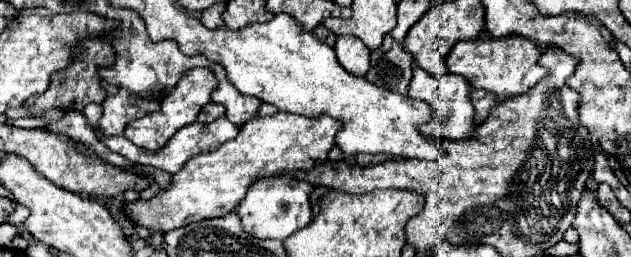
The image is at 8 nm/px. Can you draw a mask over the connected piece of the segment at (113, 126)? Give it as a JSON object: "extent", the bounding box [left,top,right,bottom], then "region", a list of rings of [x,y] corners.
{"extent":[100,89,160,135],"region":[[[118,89],[116,95],[108,95],[104,99],[104,103],[102,103],[104,115],[100,119],[100,129],[106,135],[122,135],[124,133],[124,127],[130,121],[140,119],[140,117],[144,117],[144,115],[160,109],[160,99],[156,99],[156,97],[144,99],[144,107],[140,107],[138,103],[124,105],[124,99],[130,99],[130,97],[126,97],[126,93],[128,91]]]}

